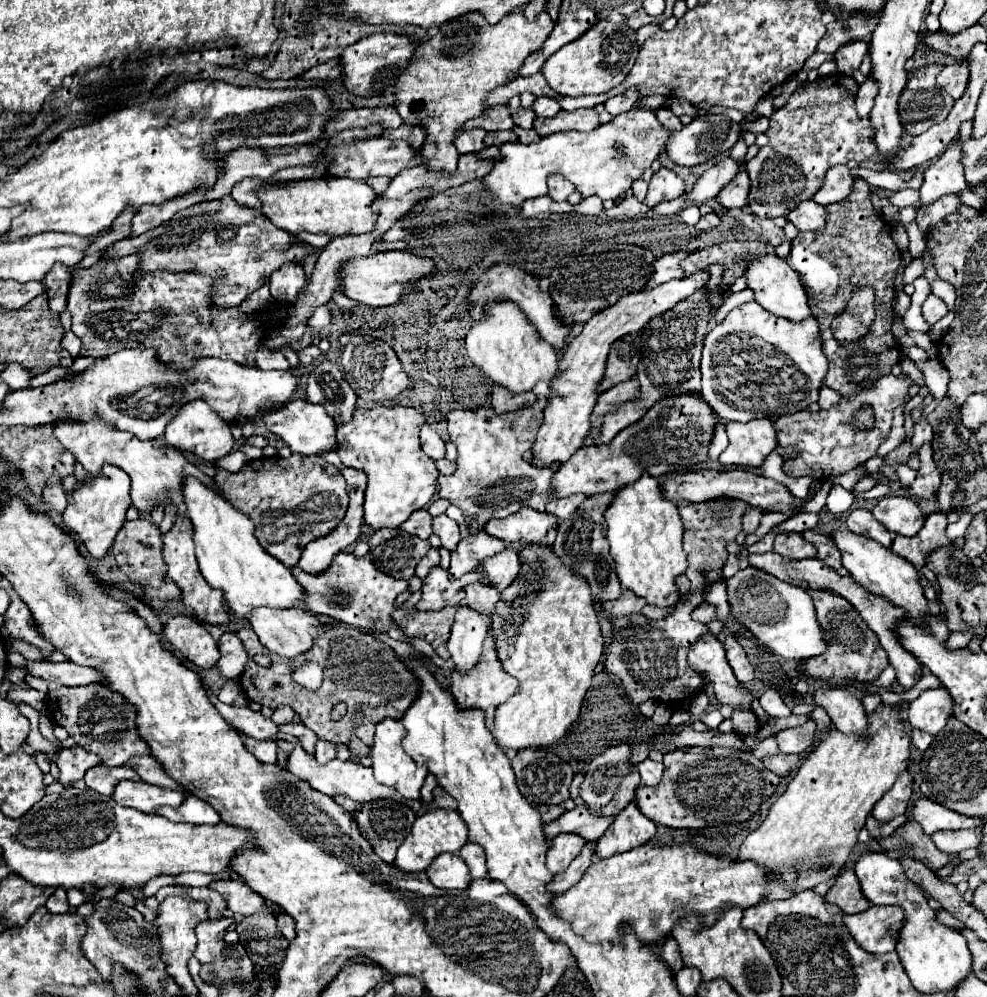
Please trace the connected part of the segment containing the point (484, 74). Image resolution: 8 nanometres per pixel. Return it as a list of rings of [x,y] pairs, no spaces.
[[[470,13],[444,23],[436,35],[418,45],[408,67],[396,81],[394,107],[404,123],[422,125],[426,129],[426,141],[420,149],[428,159],[424,165],[434,171],[456,171],[458,151],[452,143],[456,129],[484,113],[486,107],[482,99],[492,89],[512,81],[524,59],[542,47],[554,29],[554,21],[550,21],[546,13],[542,15],[544,19],[538,17],[530,23],[520,13],[510,13],[496,25],[486,27],[482,15]]]

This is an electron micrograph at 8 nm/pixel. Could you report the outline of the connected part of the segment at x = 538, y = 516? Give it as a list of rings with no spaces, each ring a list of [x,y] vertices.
[[[522,507],[518,513],[506,519],[490,519],[484,531],[506,543],[514,541],[542,541],[546,531],[556,525],[556,517],[550,513],[538,513],[530,507]]]

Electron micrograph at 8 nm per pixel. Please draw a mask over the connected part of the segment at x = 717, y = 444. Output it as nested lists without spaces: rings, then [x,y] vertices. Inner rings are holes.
[[[718,421],[716,427],[714,427],[714,435],[712,435],[712,443],[710,443],[710,459],[718,459],[718,455],[726,449],[726,443],[728,443],[728,437],[726,437],[726,431],[724,431],[724,423]]]

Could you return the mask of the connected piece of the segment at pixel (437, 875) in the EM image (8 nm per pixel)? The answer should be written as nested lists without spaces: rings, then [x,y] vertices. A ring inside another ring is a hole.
[[[458,853],[440,855],[426,875],[440,889],[468,889],[472,883],[470,869]]]

